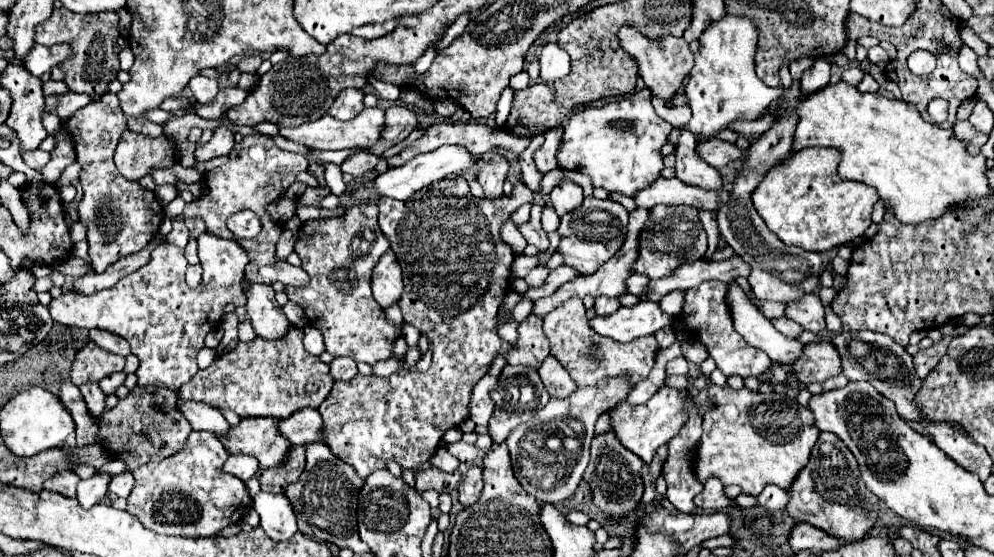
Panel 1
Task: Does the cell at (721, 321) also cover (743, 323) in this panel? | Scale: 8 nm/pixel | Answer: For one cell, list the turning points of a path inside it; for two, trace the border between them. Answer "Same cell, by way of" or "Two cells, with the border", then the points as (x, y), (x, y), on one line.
Two cells, with the border (728, 283), (726, 297), (729, 312), (731, 312), (731, 320), (733, 320), (733, 328), (751, 346), (761, 349), (769, 356), (772, 363)

